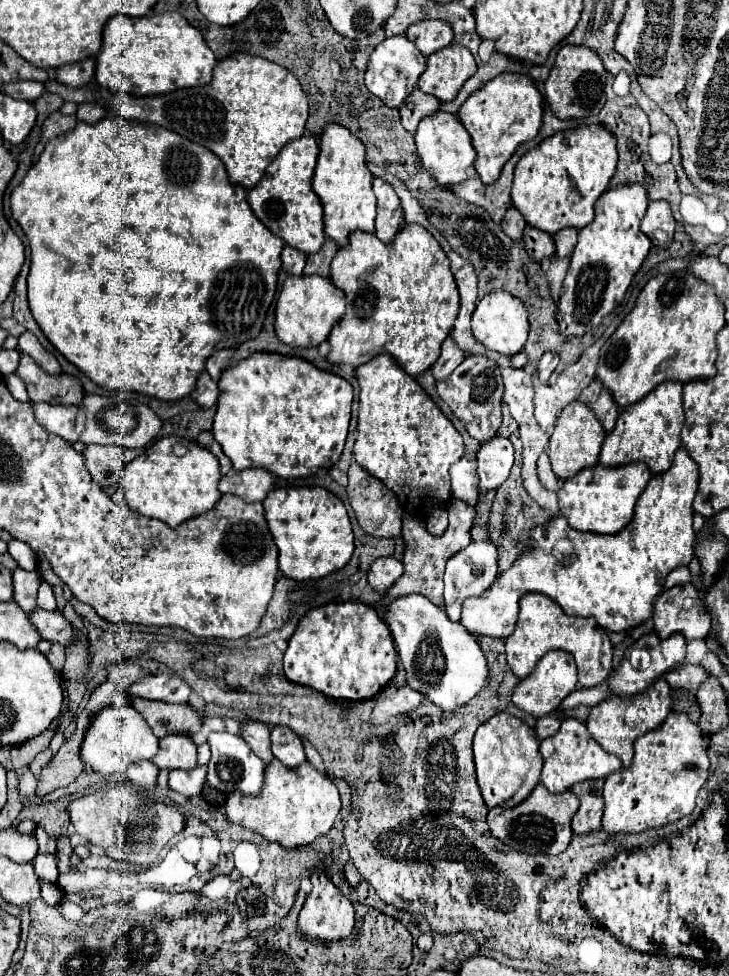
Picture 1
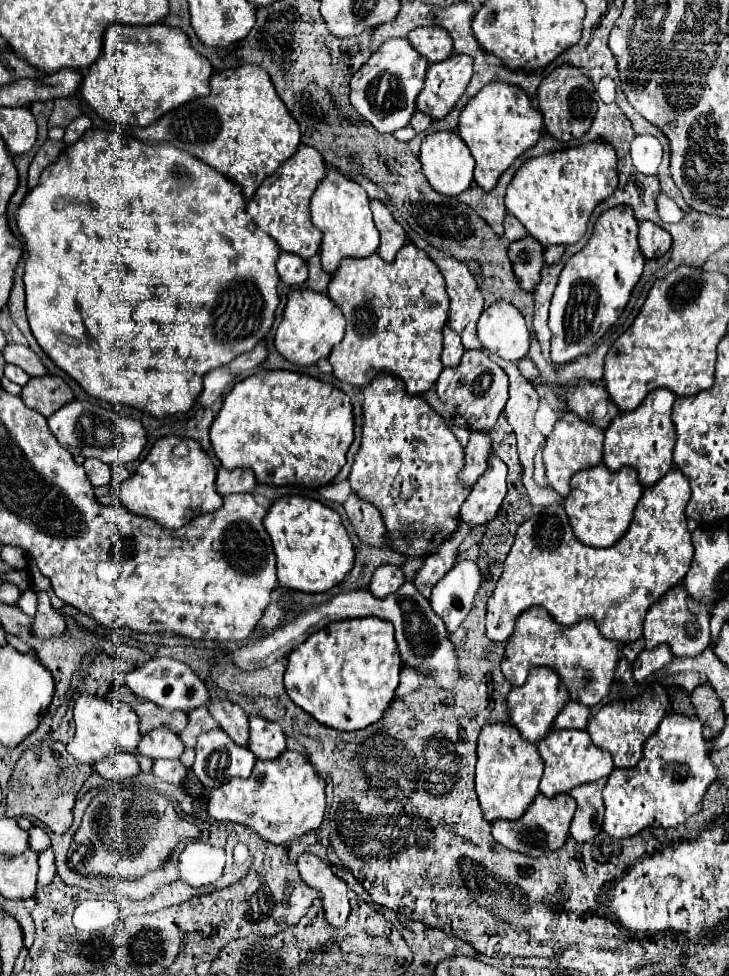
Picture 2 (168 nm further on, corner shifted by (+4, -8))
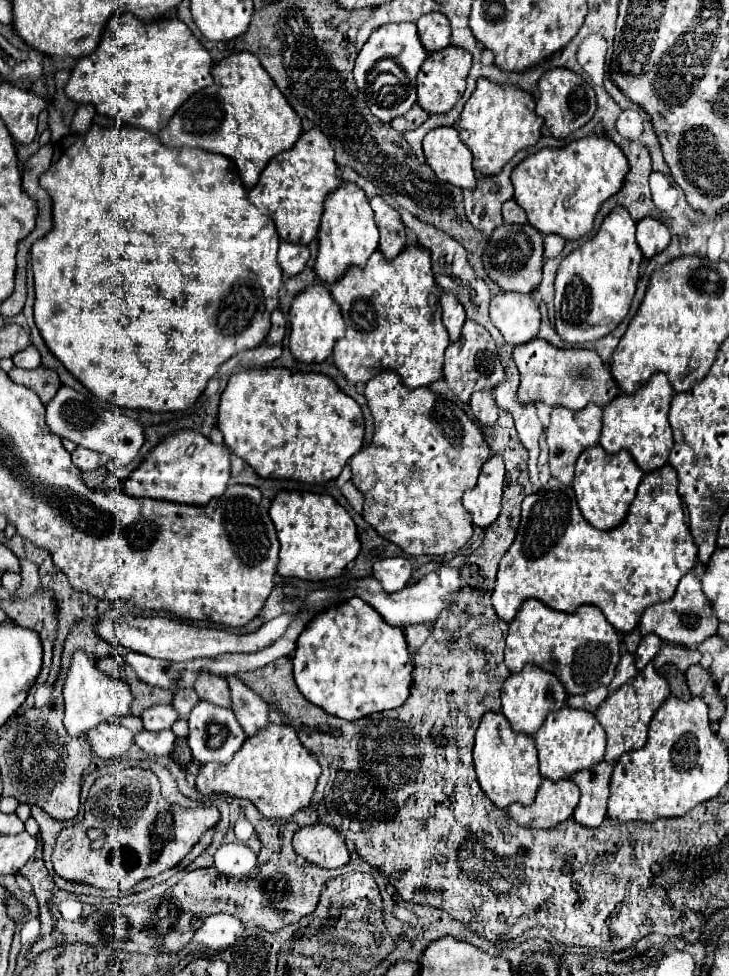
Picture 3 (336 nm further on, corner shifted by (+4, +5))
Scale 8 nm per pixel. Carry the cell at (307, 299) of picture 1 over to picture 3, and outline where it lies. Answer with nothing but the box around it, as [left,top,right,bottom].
[289,285,345,363]

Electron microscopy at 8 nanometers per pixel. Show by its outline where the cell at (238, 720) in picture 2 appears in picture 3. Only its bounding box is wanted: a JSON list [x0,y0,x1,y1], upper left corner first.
[193,671,229,707]

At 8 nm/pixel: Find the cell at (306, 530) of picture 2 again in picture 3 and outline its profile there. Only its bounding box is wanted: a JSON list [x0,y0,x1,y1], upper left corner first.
[269,491,361,581]

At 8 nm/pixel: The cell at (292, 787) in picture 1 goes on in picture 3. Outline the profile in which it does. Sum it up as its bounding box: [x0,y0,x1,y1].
[197,725,321,819]

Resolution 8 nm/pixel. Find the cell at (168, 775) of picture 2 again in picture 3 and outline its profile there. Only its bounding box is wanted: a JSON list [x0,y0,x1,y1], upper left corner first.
[133,729,175,755]

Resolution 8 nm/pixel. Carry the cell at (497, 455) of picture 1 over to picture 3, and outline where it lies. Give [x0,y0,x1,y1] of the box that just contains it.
[463,457,505,529]

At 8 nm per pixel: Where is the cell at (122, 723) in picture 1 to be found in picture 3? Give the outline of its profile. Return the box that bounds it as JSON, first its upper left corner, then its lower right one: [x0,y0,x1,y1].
[63,651,133,737]

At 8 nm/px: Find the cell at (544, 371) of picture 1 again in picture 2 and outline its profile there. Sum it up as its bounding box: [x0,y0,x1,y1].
[551,206,645,366]

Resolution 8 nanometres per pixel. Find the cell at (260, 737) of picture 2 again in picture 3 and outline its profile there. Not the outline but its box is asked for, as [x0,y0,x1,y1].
[225,675,269,735]

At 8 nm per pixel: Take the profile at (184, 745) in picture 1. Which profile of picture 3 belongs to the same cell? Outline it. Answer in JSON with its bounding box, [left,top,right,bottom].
[141,705,177,731]

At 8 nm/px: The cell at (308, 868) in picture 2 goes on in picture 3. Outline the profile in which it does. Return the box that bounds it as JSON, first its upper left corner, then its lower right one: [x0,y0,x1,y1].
[293,821,349,869]

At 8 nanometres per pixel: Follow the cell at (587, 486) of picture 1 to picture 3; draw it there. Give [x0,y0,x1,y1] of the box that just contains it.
[573,445,643,531]

